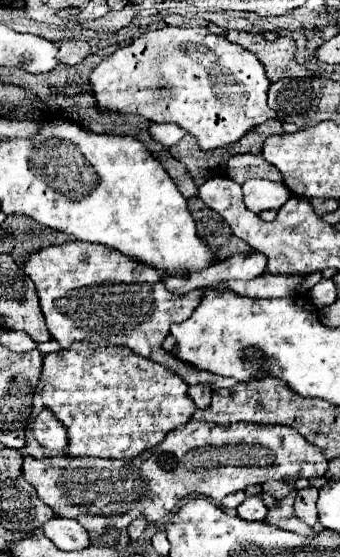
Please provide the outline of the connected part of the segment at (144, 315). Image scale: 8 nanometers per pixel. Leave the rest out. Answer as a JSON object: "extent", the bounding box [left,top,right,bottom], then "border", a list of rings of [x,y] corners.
{"extent":[23,240,237,388],"border":[[[79,240],[35,252],[35,256],[25,262],[23,270],[35,282],[39,306],[53,340],[63,348],[69,348],[73,342],[125,344],[135,354],[175,370],[189,386],[207,384],[211,388],[233,388],[237,384],[233,378],[197,372],[197,368],[181,364],[181,360],[161,348],[161,342],[169,334],[169,326],[193,314],[205,294],[203,290],[177,296],[165,288],[155,268],[133,262],[125,254],[103,244]]]}

